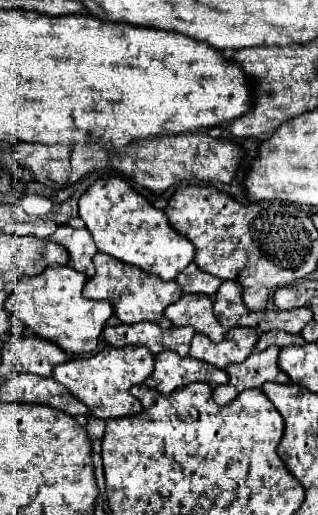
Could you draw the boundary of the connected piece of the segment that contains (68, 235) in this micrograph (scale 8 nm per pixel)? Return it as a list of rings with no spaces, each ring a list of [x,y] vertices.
[[[59,225],[59,229],[49,237],[53,243],[59,243],[67,249],[69,253],[69,265],[81,273],[91,273],[93,267],[93,255],[97,253],[95,241],[91,237],[91,233],[81,227],[71,227],[71,225]]]

